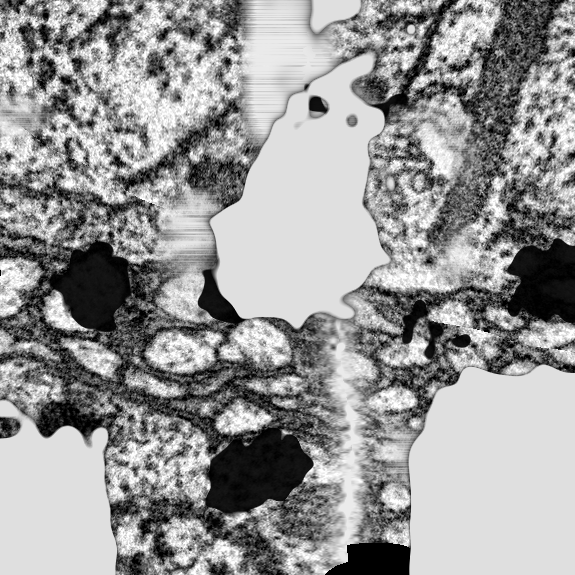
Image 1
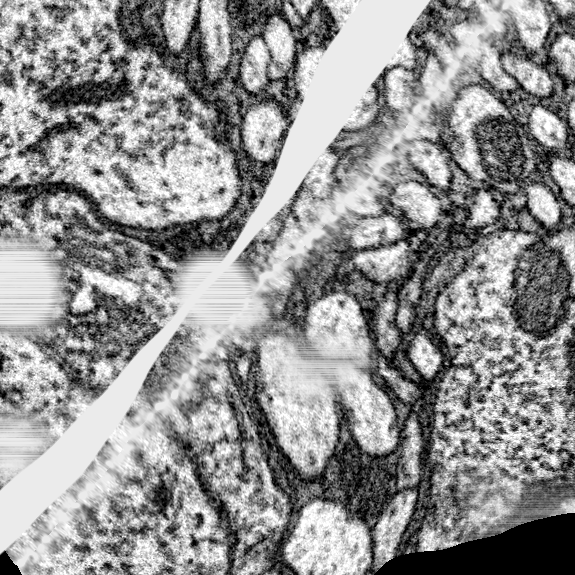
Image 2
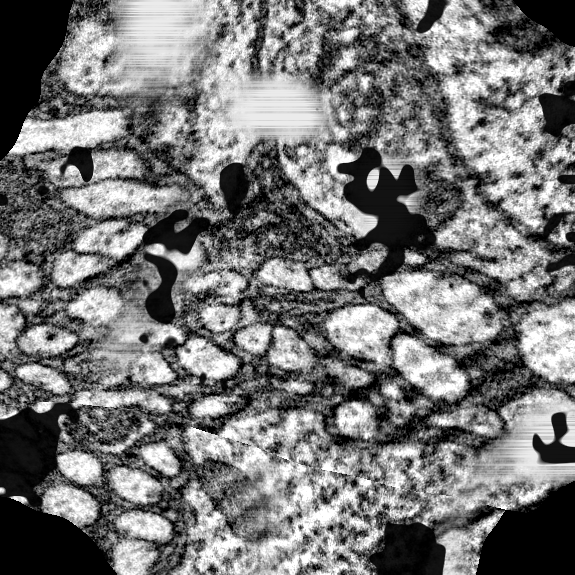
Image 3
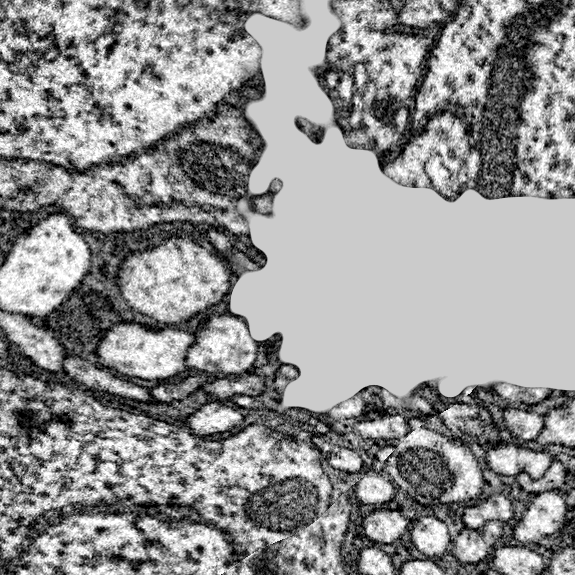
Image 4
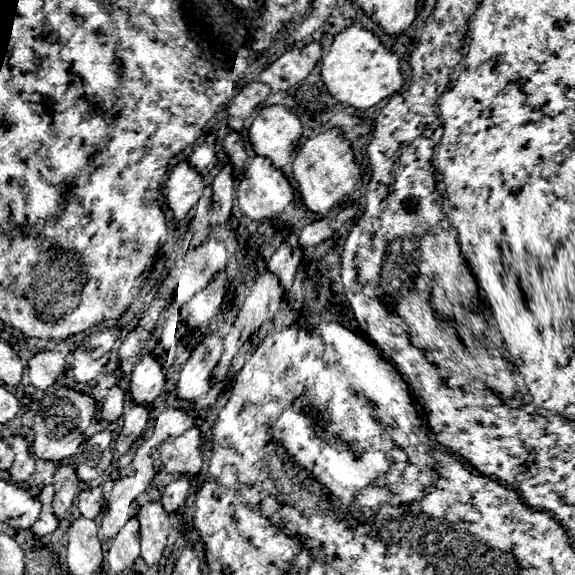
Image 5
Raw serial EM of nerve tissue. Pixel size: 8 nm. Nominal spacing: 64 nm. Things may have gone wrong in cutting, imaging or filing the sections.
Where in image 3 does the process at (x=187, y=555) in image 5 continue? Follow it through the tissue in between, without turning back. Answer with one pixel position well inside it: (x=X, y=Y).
(x=106, y=199)

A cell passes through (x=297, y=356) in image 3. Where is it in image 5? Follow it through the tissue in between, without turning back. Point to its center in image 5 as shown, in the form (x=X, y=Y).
(x=195, y=270)

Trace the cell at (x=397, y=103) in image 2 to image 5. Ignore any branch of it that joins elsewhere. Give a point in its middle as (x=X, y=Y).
(x=89, y=503)

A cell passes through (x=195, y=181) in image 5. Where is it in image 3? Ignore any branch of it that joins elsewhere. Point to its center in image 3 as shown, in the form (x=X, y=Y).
(x=350, y=418)

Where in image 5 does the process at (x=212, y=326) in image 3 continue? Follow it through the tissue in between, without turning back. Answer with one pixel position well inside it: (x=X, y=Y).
(x=194, y=375)

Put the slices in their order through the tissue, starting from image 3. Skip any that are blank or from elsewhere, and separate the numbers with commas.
3, 2, 4, 1, 5

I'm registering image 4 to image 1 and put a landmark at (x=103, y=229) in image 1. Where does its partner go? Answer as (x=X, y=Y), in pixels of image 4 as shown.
(x=65, y=197)

